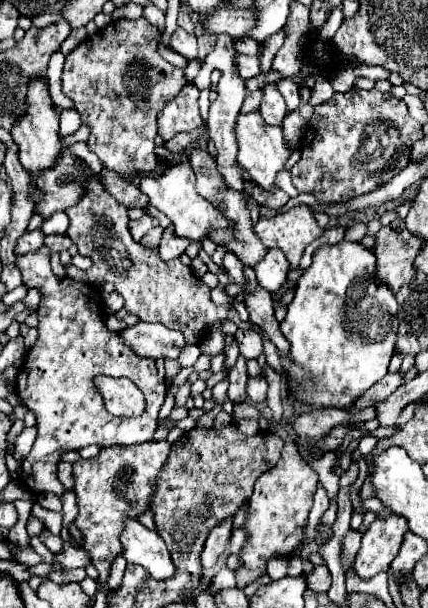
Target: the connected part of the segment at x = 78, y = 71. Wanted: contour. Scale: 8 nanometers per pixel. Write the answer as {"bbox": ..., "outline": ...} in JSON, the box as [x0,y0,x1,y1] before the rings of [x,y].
{"bbox":[61,17,187,177],"outline":[[[145,17],[137,21],[111,21],[95,35],[81,41],[65,59],[65,69],[61,75],[63,93],[73,101],[81,115],[83,125],[89,125],[91,135],[87,147],[101,159],[103,167],[117,173],[119,177],[137,177],[139,173],[155,173],[157,155],[153,139],[157,135],[157,113],[165,103],[177,97],[183,85],[187,85],[183,71],[167,63],[157,51],[159,29],[153,27]]]}

